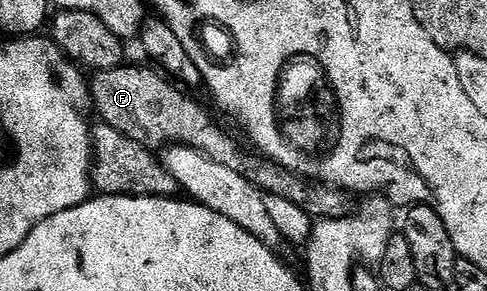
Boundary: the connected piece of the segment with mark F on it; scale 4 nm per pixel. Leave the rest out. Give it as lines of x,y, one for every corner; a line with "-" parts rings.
124,65
108,71
97,71
90,76
93,111
94,114
100,115
98,118
102,122
117,129
117,133
125,133
125,137
152,149
163,149
168,145
182,145
197,149
205,153
205,157
217,161
219,165
225,165
228,169
241,173
260,191
276,194
277,197
291,201
293,205
299,206
316,220
339,219
348,214
348,192
295,175
262,154
246,155
239,148
238,141
197,100
187,99
186,90
180,89
166,74
160,73
154,66
146,66

